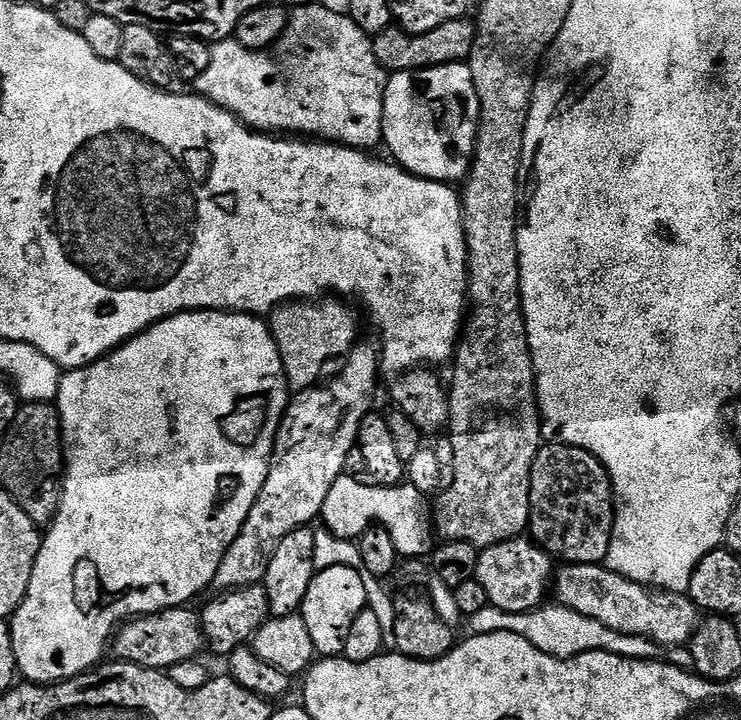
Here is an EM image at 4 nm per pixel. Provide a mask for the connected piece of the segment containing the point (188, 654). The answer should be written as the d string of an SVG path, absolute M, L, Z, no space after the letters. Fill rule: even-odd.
M188 606L167 608L165 612L157 612L154 616L138 616L135 620L121 624L110 644L111 651L113 653L116 651L115 659L126 664L137 664L143 668L159 668L161 670L178 666L178 662L197 659L201 655L199 652L205 651L206 641L200 613L196 610L191 612L192 610Z

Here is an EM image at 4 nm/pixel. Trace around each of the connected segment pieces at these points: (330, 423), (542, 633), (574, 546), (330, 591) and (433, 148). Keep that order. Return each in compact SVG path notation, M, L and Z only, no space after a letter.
M357 343L343 361L344 369L333 380L325 379L304 392L295 393L289 399L284 417L280 420L280 428L276 432L276 442L272 446L272 462L268 466L266 482L238 538L234 538L230 550L226 550L226 554L220 557L218 574L212 577L213 589L245 588L261 583L270 566L270 558L274 558L278 542L282 542L286 534L311 525L311 520L323 513L330 486L334 486L339 476L345 475L346 454L350 454L350 450L356 447L362 418L373 411L372 399L376 396L376 383L382 380L380 354L377 345L372 344Z
M489 606L479 614L471 616L471 631L477 636L495 632L513 632L526 638L526 642L530 642L538 650L551 656L557 656L560 660L567 660L569 656L581 656L587 652L609 652L635 660L650 660L661 655L660 645L644 636L627 636L621 632L615 632L602 626L602 622L594 622L594 618L586 618L569 608L548 607L541 606L534 609L533 612L514 614Z
M548 442L541 446L530 474L531 539L561 565L604 564L615 521L612 479L602 462L569 444Z
M332 564L317 571L298 613L306 622L306 630L310 630L310 642L314 642L317 657L343 657L346 637L350 634L350 626L354 626L354 618L358 618L358 614L362 614L370 604L367 583L365 573L348 564Z
M467 63L443 64L437 68L424 68L421 72L394 72L387 77L384 85L384 138L383 147L388 147L392 151L391 159L405 172L410 172L414 176L420 176L424 180L438 180L441 182L463 181L468 175L469 168L472 167L472 156L476 152L476 131L480 121L480 103L476 93L476 83L470 74Z

